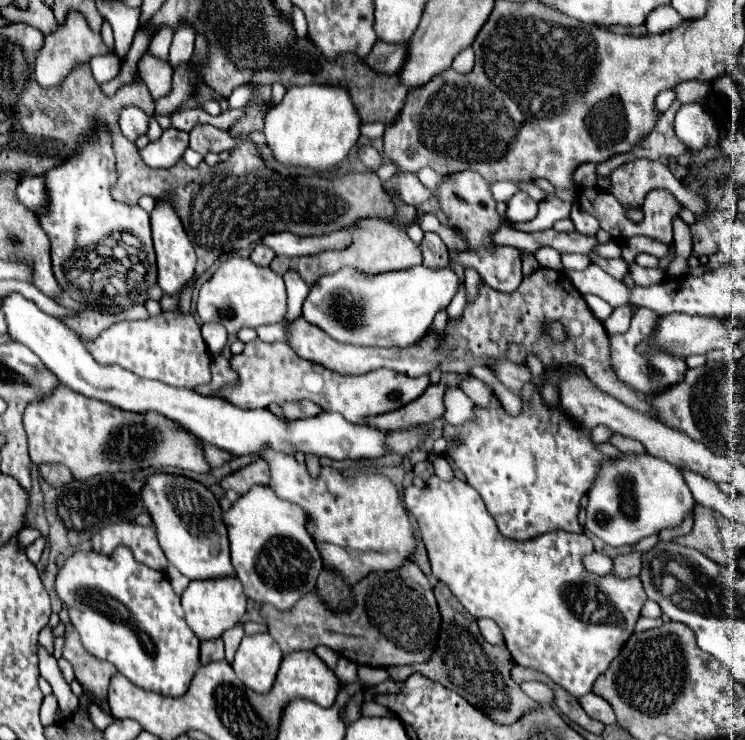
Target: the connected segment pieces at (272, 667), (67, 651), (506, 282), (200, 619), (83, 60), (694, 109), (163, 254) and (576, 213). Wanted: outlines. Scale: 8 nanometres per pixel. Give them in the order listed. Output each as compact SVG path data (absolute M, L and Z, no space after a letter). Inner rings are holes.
M264 632L242 638L232 668L248 688L252 688L258 694L266 694L270 692L276 680L280 662L282 650L272 640L272 636Z
M66 624L66 634L64 634L64 650L62 656L72 664L76 680L82 684L82 688L92 694L94 700L104 702L106 700L106 690L112 680L112 676L118 672L110 662L98 660L96 656L88 654L86 648L80 642L80 636L74 628L74 624Z
M496 246L492 250L462 252L452 256L462 268L474 268L488 286L500 292L514 292L522 282L520 250L512 246Z
M236 576L226 580L192 580L182 594L182 608L194 634L200 640L212 640L240 622L242 614L246 612L246 594L242 592L242 582Z
M68 10L64 22L58 24L58 28L56 28L54 32L44 34L44 44L42 44L42 48L38 50L36 66L34 66L36 82L38 82L42 88L58 86L70 72L74 72L78 66L88 64L94 56L100 56L100 54L110 54L110 50L108 50L108 46L104 44L102 36L88 26L88 22L86 22L86 18L84 18L82 12L78 12L78 10Z
M684 104L676 114L674 130L690 152L698 152L706 146L720 148L720 132L716 120L702 104Z
M156 200L150 220L152 220L152 238L154 238L154 248L156 248L156 260L158 260L158 286L166 294L176 294L182 290L186 280L190 280L194 274L194 266L196 266L194 246L190 244L190 240L182 228L182 220L178 220L178 214L174 212L174 206L168 200Z
M574 204L574 206L572 206L572 214L570 214L570 218L572 218L572 222L574 222L576 230L578 230L578 232L582 232L582 234L596 236L596 232L600 230L598 220L596 220L596 218L592 218L588 212L584 212L578 204Z

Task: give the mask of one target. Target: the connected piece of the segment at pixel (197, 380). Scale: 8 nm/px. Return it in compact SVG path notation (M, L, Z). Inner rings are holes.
M162 312L148 320L134 320L134 322L118 322L102 332L94 340L82 340L90 354L98 364L118 364L120 368L128 368L132 374L140 378L160 380L170 386L180 386L194 390L196 386L208 384L210 362L212 356L208 352L206 342L200 336L200 326L196 324L192 314L176 312Z

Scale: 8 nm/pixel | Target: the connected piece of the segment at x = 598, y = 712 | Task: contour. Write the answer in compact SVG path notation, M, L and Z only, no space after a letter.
M590 692L590 694L586 694L586 696L578 698L578 700L580 700L580 706L586 710L586 714L590 718L596 718L596 720L600 720L604 724L614 724L616 722L614 710L610 708L610 704L602 696Z

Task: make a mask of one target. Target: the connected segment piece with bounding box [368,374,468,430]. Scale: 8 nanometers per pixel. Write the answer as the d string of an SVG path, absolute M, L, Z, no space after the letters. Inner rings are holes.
M442 374L438 384L430 384L426 388L426 392L422 396L418 396L418 400L382 414L382 416L374 416L368 422L378 428L378 430L396 430L396 428L408 428L414 424L424 424L424 422L432 422L436 418L444 416L444 392L448 386L460 386L462 380L466 380L468 376L456 376L456 374Z

